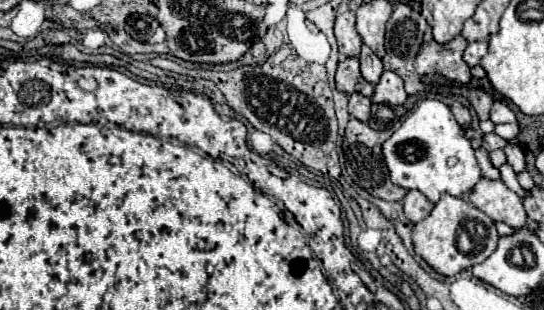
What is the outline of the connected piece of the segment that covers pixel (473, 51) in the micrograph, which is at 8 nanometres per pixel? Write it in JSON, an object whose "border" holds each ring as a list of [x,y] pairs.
{"border":[[[476,41],[476,43],[468,43],[466,51],[464,51],[464,61],[470,65],[470,67],[476,67],[480,63],[480,59],[486,55],[488,51],[488,43],[484,41]]]}

